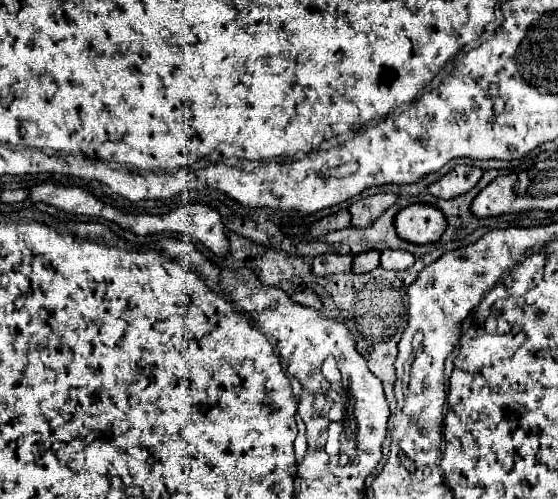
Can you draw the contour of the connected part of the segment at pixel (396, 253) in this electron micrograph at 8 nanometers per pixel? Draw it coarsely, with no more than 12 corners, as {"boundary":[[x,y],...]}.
{"boundary":[[405,250],[381,252],[381,266],[407,270],[415,262]]}

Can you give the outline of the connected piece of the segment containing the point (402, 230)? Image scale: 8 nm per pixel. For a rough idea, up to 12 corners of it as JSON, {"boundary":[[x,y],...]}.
{"boundary":[[411,204],[395,218],[397,234],[411,244],[437,242],[445,214]]}

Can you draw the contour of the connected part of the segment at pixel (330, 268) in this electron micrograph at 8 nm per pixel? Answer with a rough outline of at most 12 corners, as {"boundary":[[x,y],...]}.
{"boundary":[[321,254],[313,258],[315,276],[349,272],[353,256]]}

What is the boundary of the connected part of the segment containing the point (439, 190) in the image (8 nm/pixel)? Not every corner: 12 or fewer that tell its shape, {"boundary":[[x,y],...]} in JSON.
{"boundary":[[455,166],[429,186],[437,198],[469,192],[483,176],[477,166]]}

